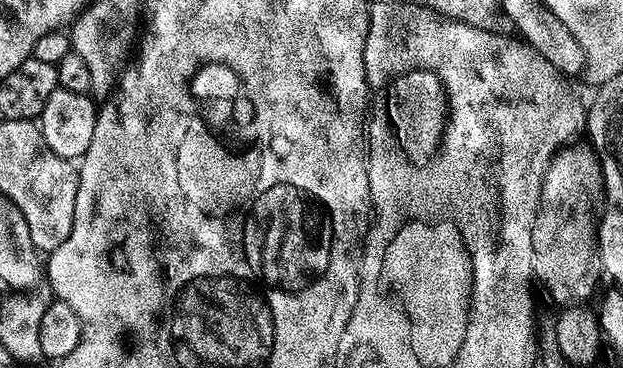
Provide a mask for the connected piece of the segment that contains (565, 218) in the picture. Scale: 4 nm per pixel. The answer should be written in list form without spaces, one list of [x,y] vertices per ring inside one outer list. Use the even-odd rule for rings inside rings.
[[[567,148],[553,158],[548,168],[545,184],[541,189],[541,208],[537,212],[535,228],[531,232],[533,245],[533,276],[557,308],[566,308],[588,303],[593,293],[596,295],[597,277],[602,277],[601,260],[597,253],[597,224],[599,203],[603,198],[601,164],[592,149],[573,150]]]

